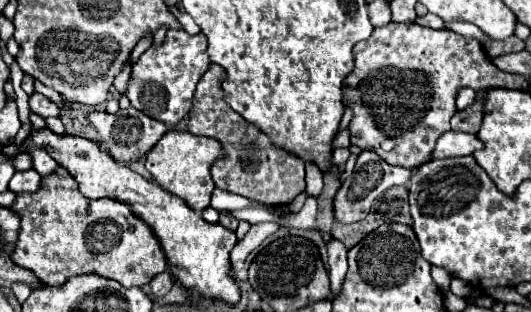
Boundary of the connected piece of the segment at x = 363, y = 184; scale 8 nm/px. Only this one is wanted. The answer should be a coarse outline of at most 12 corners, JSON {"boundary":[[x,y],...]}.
{"boundary":[[362,151],[334,197],[340,223],[364,219],[378,195],[410,169]]}

